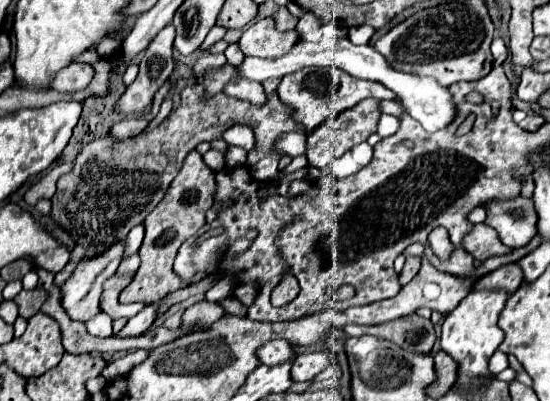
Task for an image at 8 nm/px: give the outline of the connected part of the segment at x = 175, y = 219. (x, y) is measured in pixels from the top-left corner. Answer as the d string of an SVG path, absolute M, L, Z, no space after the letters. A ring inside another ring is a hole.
M191 151L185 157L181 171L173 179L171 187L167 189L163 201L145 217L145 223L143 223L145 239L139 249L141 267L135 273L133 281L121 291L121 295L119 295L121 303L133 303L133 301L157 303L167 293L189 287L208 276L207 273L201 272L190 281L181 281L173 273L173 261L175 261L175 255L177 255L177 249L181 247L181 243L185 239L189 239L191 235L195 235L205 225L205 213L213 205L213 193L215 193L215 171L205 165L203 157L197 151Z

